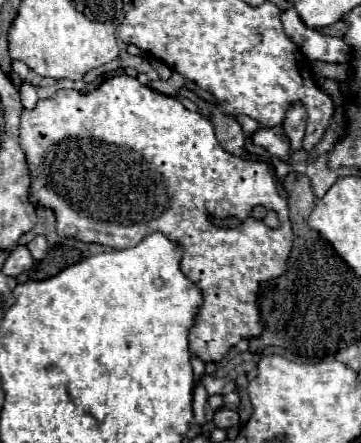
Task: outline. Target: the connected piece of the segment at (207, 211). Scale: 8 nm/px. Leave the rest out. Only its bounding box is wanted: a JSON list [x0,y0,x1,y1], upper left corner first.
[19,75,293,363]

